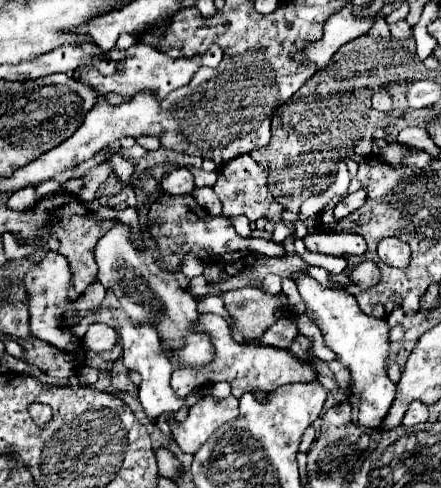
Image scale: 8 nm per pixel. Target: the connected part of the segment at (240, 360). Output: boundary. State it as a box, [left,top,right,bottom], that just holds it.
[170,314,318,398]

